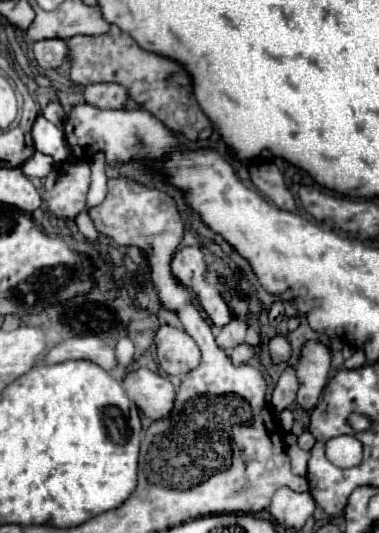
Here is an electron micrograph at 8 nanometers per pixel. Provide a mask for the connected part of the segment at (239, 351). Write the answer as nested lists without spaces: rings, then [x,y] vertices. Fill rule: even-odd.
[[[239,344],[233,348],[233,354],[231,354],[231,360],[233,364],[245,364],[249,358],[253,358],[255,354],[255,348],[249,346],[249,344]]]

